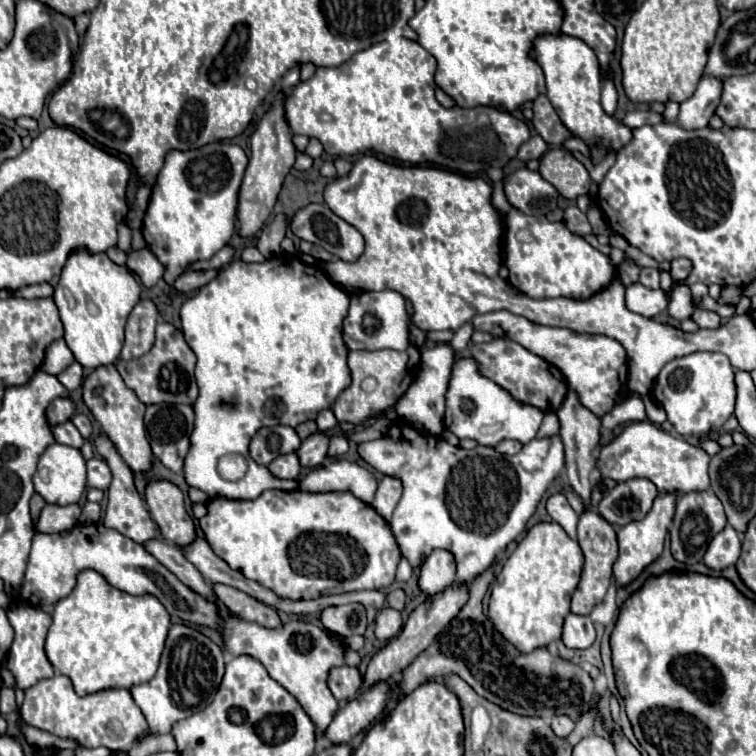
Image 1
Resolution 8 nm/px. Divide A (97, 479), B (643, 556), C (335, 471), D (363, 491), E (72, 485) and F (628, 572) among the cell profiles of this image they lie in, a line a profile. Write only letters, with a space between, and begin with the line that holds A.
A
B F
C D
E

